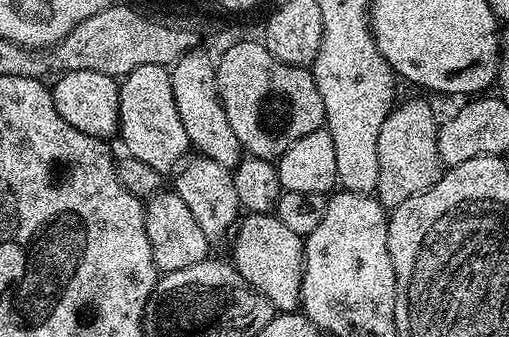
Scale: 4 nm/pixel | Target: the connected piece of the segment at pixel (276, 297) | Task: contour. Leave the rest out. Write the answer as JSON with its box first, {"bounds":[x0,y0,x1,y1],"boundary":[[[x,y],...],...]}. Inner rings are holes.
{"bounds":[230,213,304,313],"boundary":[[[248,213],[239,220],[235,228],[236,240],[232,243],[230,262],[238,273],[255,289],[262,293],[280,313],[292,313],[300,307],[300,290],[304,272],[304,239],[298,233],[290,233],[286,225],[269,213]]]}

